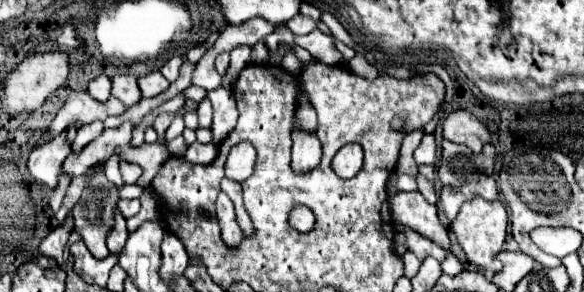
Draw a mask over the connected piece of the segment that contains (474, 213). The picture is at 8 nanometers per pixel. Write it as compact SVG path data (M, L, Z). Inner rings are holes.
M473 198L471 202L465 202L457 214L457 218L451 222L451 230L455 232L459 246L463 248L467 262L475 264L484 270L498 272L503 265L498 260L499 252L503 250L503 242L507 236L507 210L503 202L495 200L483 200L483 198Z

